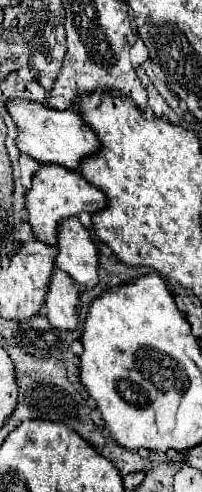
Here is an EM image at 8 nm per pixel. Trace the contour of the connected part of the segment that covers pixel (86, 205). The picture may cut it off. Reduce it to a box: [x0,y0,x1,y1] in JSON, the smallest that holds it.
[27,165,107,245]

